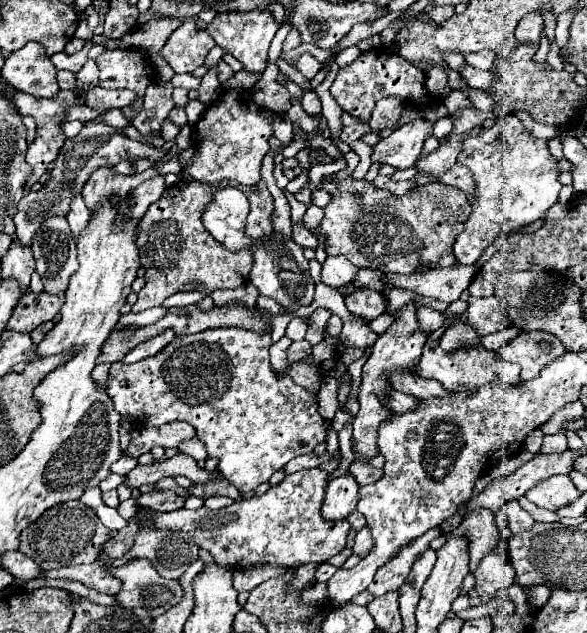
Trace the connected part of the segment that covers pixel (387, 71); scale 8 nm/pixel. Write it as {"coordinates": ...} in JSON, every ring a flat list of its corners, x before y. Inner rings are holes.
{"coordinates":[[376,47,372,51,364,51,354,63,340,69,330,87,330,93,340,103,340,107,344,111,354,113,356,117,368,121,376,101,382,97,398,97,404,102,410,102,420,107,420,109,434,105,436,101,434,101,434,97,430,97,424,83,426,83,426,77,416,65,402,59,398,53,394,53,388,47]]}

